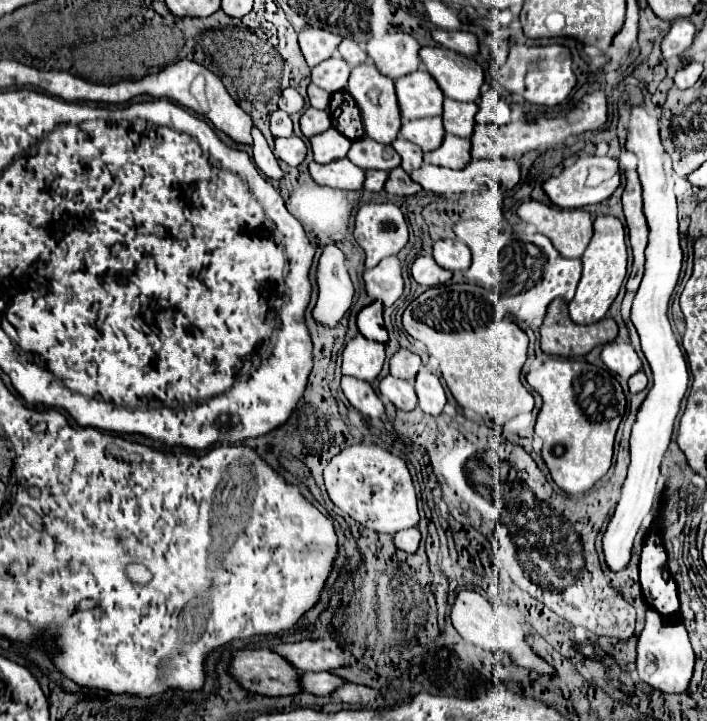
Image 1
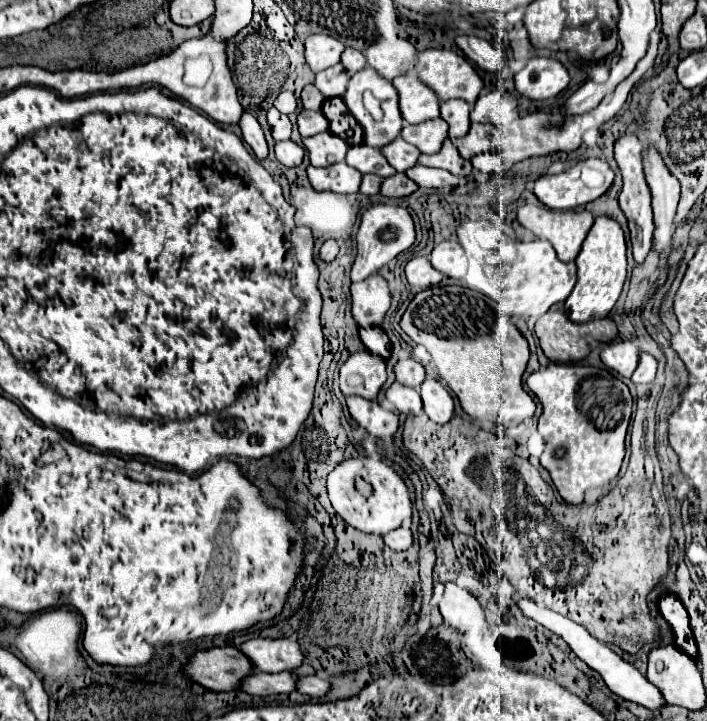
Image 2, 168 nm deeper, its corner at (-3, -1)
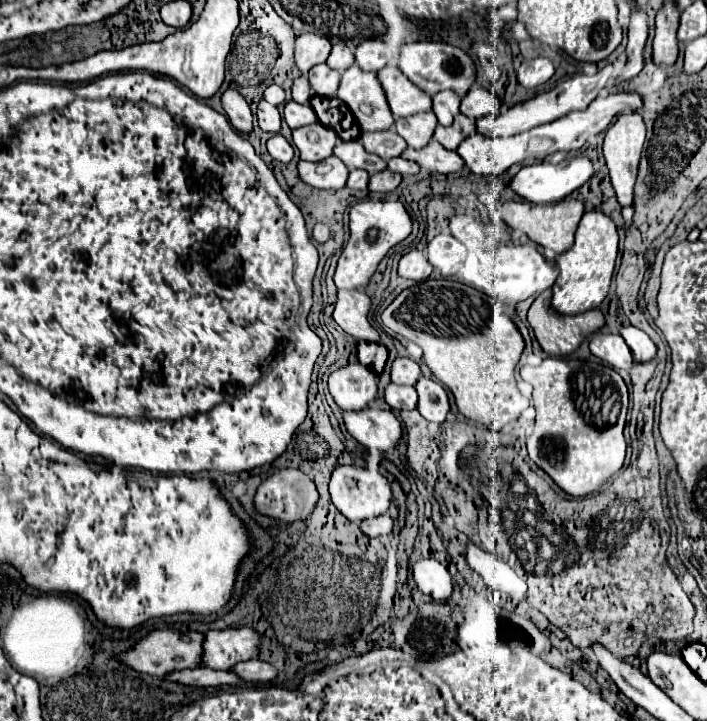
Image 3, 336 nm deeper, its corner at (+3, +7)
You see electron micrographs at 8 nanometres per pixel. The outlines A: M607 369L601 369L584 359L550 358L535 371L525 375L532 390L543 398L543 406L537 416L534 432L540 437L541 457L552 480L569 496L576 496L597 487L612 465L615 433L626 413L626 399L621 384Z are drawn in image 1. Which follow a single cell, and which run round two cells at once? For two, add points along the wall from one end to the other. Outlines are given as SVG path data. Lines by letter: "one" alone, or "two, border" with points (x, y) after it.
A: one

